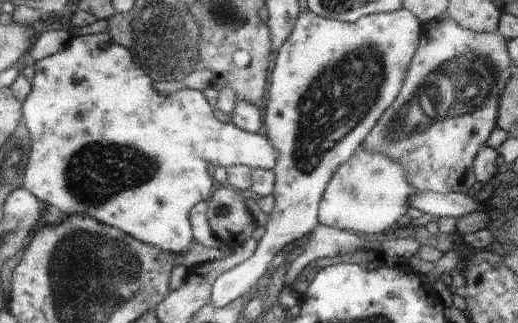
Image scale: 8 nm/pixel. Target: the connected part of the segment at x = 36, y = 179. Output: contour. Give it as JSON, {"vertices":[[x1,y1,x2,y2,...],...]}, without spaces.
{"vertices":[[110,32,96,35,76,34,71,40,71,46,59,54,41,59,35,63,35,77,33,92,29,95,24,104,24,122,29,126,33,136,32,156,29,162,25,187,30,188,35,196,39,197,44,204,55,206,63,212,64,218,75,214,83,216,93,216,97,220,111,224,115,228,122,229,123,232,133,235,145,244,154,244,163,250,173,253,186,254,195,242,196,236,191,224,191,214,202,201,207,201,211,194,199,194,203,192,205,186,205,160,213,166,223,166,227,168,233,165,247,165,252,169,267,169,273,171,278,164,278,152,274,144,261,134,249,134,244,130,239,130,238,125,224,120,219,122,213,116,211,104,205,100,199,89,183,88,181,92,175,92,171,96,161,94,155,88,156,80,151,78,144,68,141,68,139,61,134,59,130,49,125,48,115,40]]}

